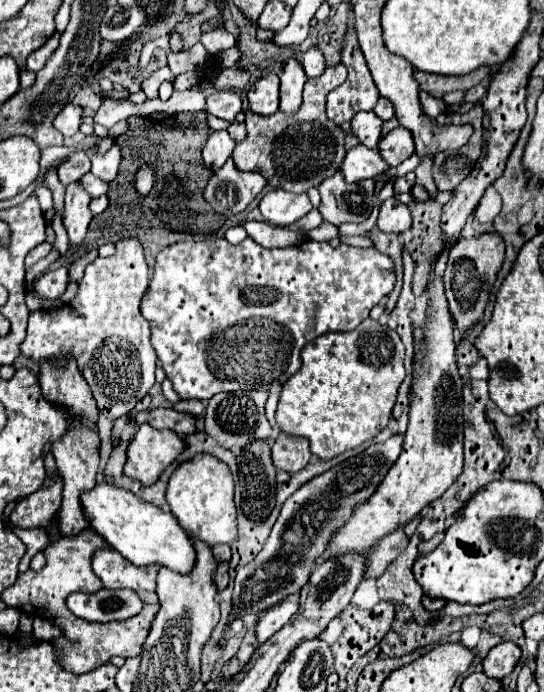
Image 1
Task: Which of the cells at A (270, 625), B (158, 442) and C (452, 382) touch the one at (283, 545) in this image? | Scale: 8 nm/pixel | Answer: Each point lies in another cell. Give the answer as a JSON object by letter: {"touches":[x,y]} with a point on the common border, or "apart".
{"A":{"touches":[272,606]},"B":"apart","C":{"touches":[364,501]}}

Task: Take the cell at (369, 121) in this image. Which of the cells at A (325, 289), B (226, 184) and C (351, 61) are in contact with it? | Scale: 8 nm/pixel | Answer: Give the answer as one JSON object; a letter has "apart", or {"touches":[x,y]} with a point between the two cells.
{"A":"apart","B":"apart","C":{"touches":[359,112]}}

